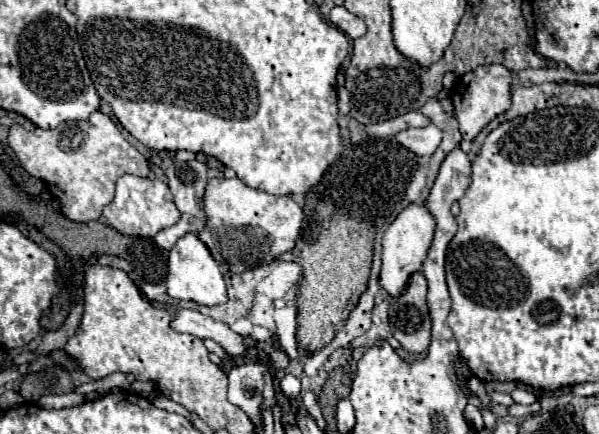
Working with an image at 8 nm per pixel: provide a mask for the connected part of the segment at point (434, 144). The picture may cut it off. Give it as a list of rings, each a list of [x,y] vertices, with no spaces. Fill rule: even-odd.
[[[428,125],[422,129],[404,129],[394,137],[394,141],[414,151],[416,155],[432,155],[442,141],[442,129],[436,125]]]

